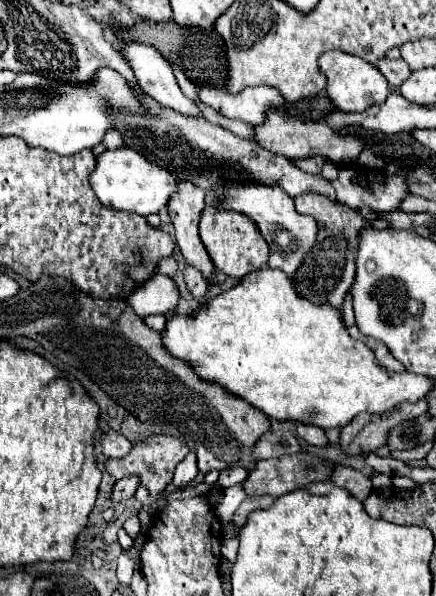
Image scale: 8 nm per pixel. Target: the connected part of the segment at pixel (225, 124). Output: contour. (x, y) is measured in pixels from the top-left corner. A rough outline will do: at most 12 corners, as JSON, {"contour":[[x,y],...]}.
{"contour":[[204,108],[202,114],[212,114],[214,122],[234,132],[244,140],[256,140],[254,128],[244,122],[224,120],[212,108]]}

